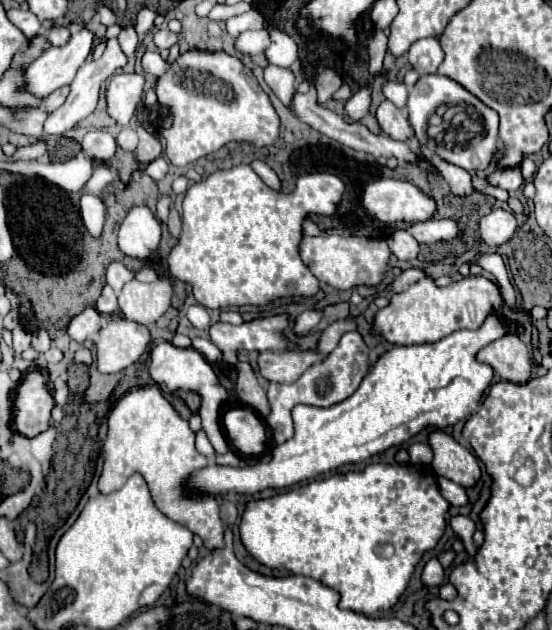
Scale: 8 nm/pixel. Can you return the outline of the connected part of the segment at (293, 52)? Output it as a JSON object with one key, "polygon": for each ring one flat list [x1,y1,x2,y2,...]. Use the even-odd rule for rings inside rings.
{"polygon":[[269,26,267,30,269,30,269,36,271,36,271,46,265,50,267,62,281,66,281,68,289,68,297,60,297,54,299,54,295,40,289,34,285,34,277,28]]}

